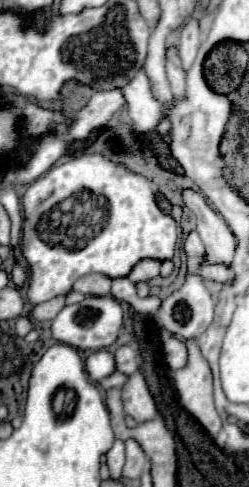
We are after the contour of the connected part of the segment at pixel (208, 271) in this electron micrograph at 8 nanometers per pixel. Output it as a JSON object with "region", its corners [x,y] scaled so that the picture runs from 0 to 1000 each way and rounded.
{"region":[[[807,546],[799,563],[839,575],[896,575],[896,583],[920,583],[936,575],[936,550],[815,550]]]}

